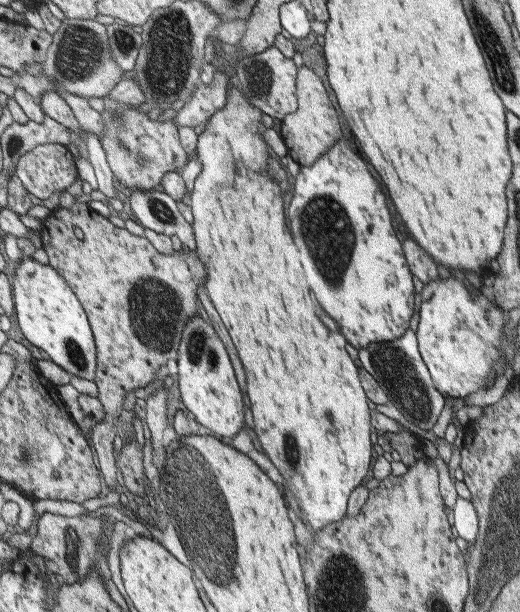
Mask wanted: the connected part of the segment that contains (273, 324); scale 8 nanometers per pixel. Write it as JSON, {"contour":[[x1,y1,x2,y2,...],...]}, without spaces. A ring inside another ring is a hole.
{"contour":[[233,84,229,87,229,92,226,94,226,101,223,108,215,111,204,123,202,131,198,134,196,142,195,157,201,165,201,172,193,181,193,189,189,196,189,208,192,212,193,222,190,225,196,242,195,255,198,257,204,269,206,270,206,278,203,280,204,287,209,299,213,302,215,310,219,312,235,348,239,354,239,360,243,364,245,376,247,376,247,396,249,396,249,404,251,404,251,416,253,416,253,432,257,434,257,440,263,448,263,452,267,454,267,458,273,462,273,466,279,470,279,474,283,476,285,484,289,486,289,490,295,494,295,498,299,500,299,508,307,520,307,524,311,524,313,530,319,530,321,526,331,522,338,522,346,516,347,499,351,491,357,486,364,486,368,480,371,480,371,454,373,454,373,438,376,436,376,429,371,426,373,424,373,414,371,414,371,402,361,386,361,376,359,372,363,370,363,365,355,356,351,356,351,344,345,340,345,336,341,332,331,332,331,328,323,326,321,320,315,316,315,308,323,306,317,300,317,292,325,290,325,279,317,270,313,256,309,252,309,248,305,246,303,238,299,232,291,232,289,222,287,222,287,190,279,190,277,180,273,180,269,176,269,159,275,161,275,148,271,148,271,140,267,140,267,128,269,121,265,120,264,112,252,105,240,90],[287,438,295,440,295,446,291,450,287,450]]}

